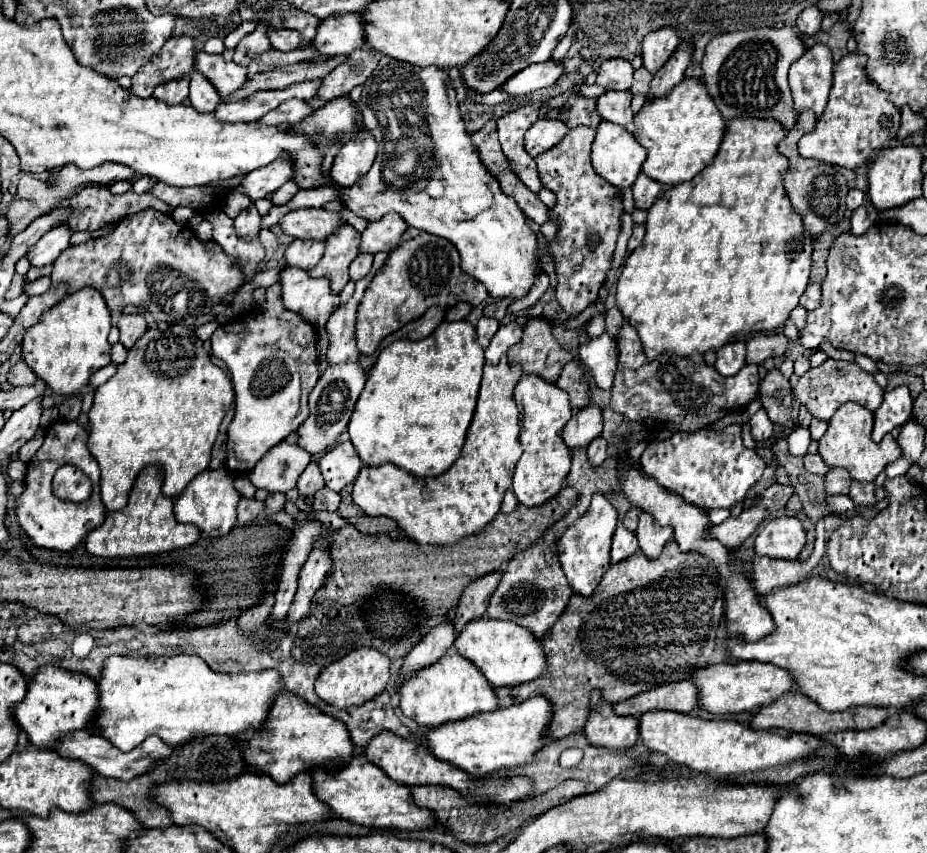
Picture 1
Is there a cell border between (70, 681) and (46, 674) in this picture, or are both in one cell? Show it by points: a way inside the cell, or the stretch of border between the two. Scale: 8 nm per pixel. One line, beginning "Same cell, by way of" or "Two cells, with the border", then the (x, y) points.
Same cell, by way of (48, 675)

